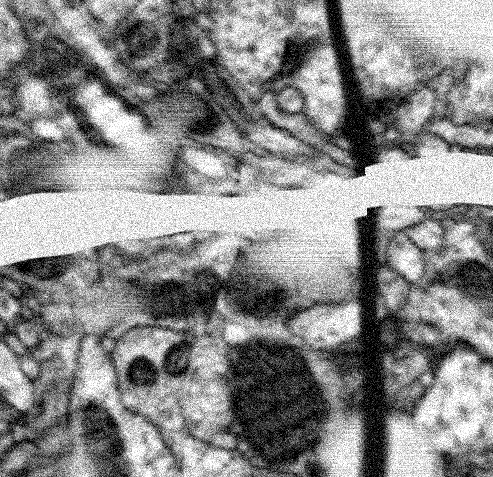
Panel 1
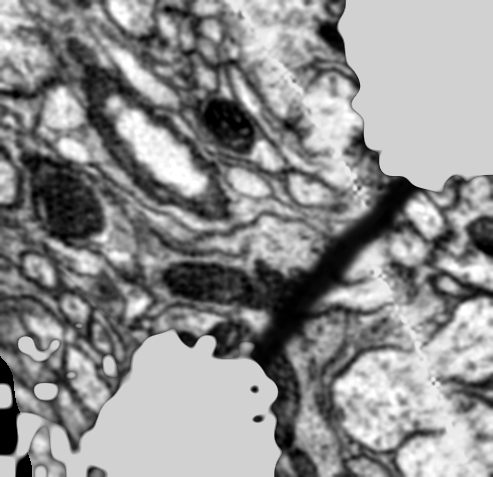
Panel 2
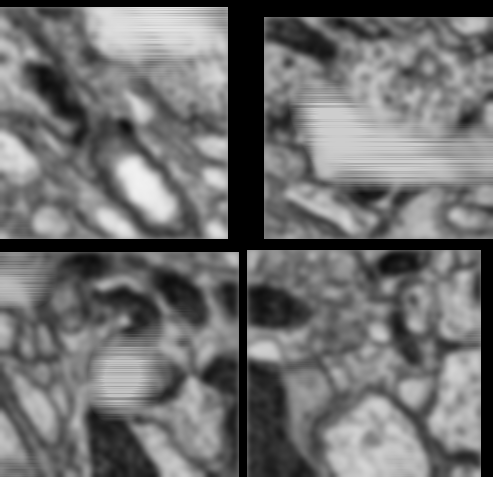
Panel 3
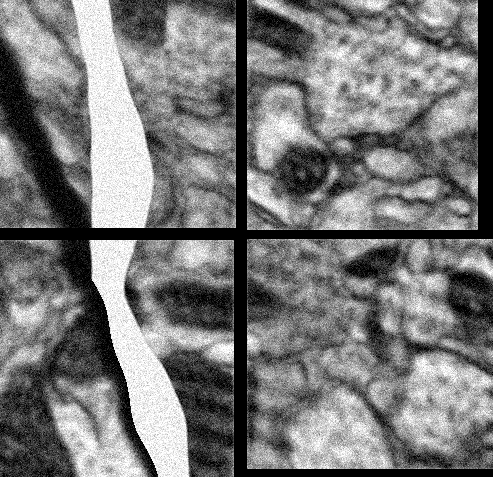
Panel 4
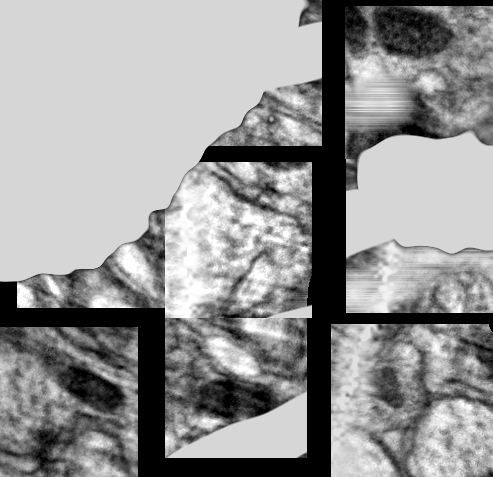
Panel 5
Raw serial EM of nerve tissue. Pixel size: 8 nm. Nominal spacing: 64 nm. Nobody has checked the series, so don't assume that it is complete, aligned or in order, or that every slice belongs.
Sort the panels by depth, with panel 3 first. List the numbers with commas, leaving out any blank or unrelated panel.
3, 4, 5, 2, 1

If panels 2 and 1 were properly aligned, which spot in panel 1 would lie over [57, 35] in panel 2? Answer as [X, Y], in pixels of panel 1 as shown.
[42, 35]

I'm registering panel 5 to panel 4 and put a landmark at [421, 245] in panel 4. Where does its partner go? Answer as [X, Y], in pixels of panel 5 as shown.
[458, 295]

